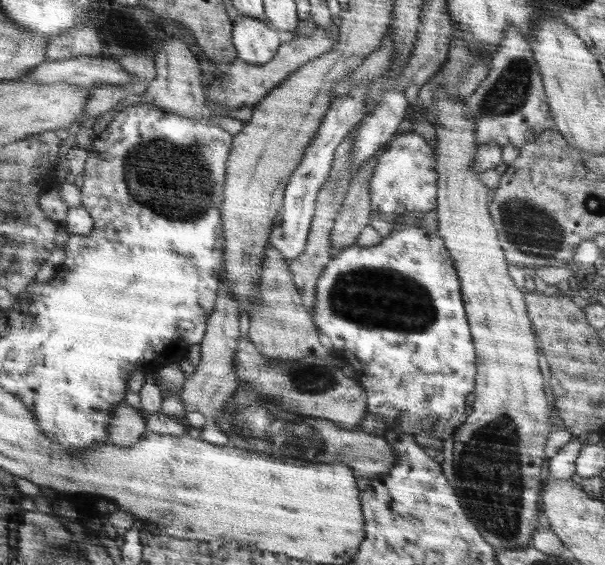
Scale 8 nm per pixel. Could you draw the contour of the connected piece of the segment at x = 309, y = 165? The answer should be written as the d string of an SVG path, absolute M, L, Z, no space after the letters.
M367 82L357 84L347 95L330 103L330 109L326 111L321 129L315 134L314 141L310 142L310 146L305 151L305 158L291 174L290 181L287 182L285 201L281 212L282 222L280 225L273 227L269 241L287 261L299 257L306 246L317 194L329 177L335 150L345 139L346 133L349 133L354 125L360 123L362 117L364 117L364 111L366 111L364 99L368 94L370 84Z

